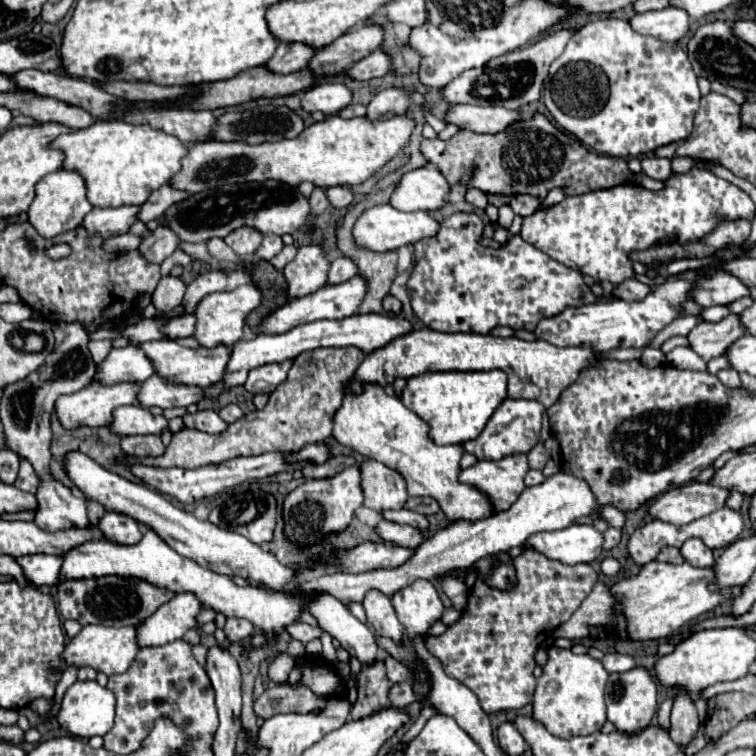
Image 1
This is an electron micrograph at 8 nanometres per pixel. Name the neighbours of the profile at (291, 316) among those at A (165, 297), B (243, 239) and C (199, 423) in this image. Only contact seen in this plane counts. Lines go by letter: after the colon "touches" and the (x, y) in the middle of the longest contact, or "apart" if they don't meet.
A: apart
B: apart
C: apart

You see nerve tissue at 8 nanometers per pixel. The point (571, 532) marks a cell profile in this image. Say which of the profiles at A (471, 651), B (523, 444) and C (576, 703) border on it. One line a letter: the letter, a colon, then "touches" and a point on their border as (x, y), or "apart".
A: touches (555, 559)
B: apart
C: apart

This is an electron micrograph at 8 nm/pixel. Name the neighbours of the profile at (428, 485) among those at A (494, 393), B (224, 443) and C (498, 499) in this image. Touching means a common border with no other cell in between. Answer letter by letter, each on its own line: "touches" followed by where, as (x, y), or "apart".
A: touches (428, 424)
B: touches (337, 411)
C: touches (477, 489)

